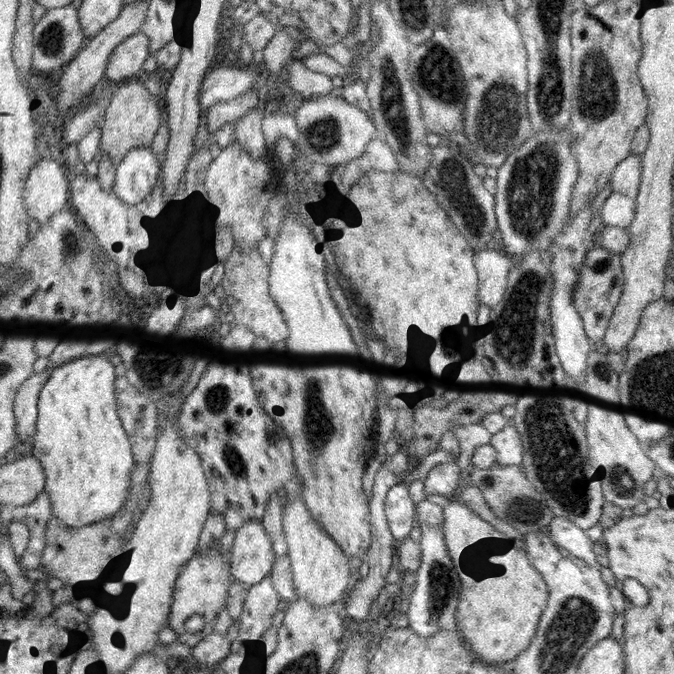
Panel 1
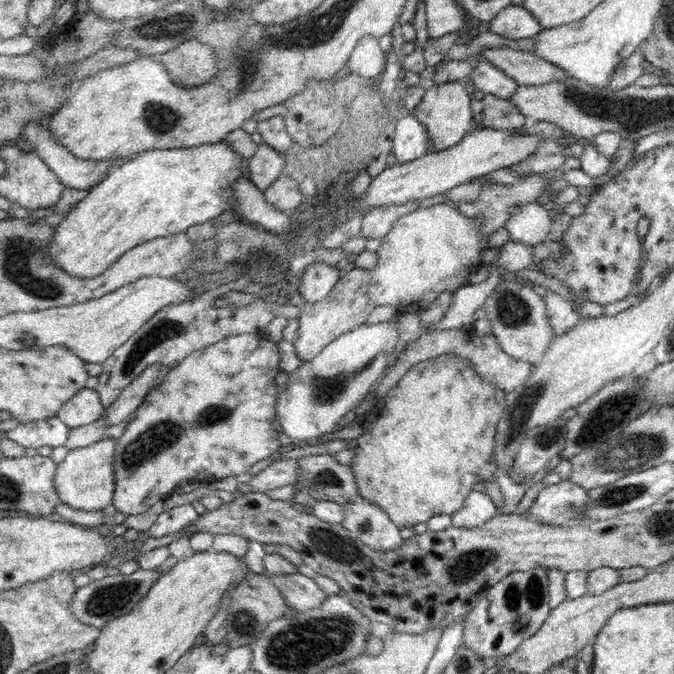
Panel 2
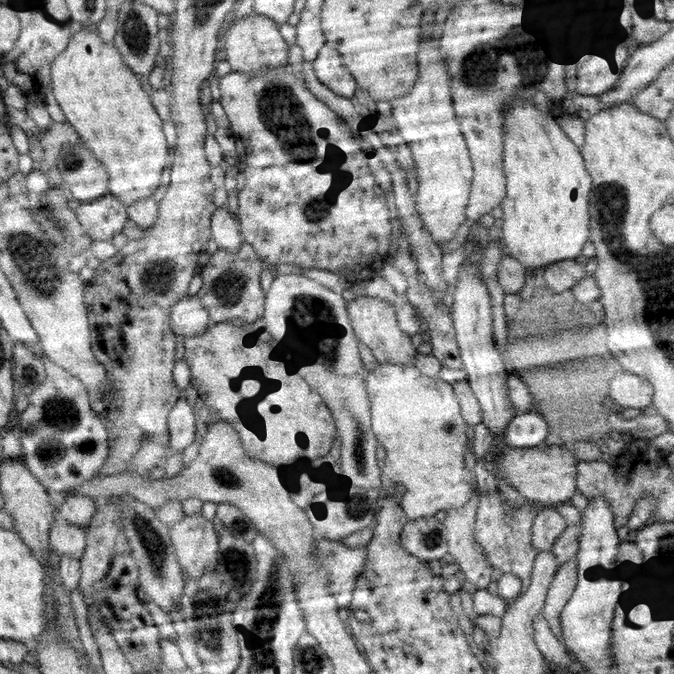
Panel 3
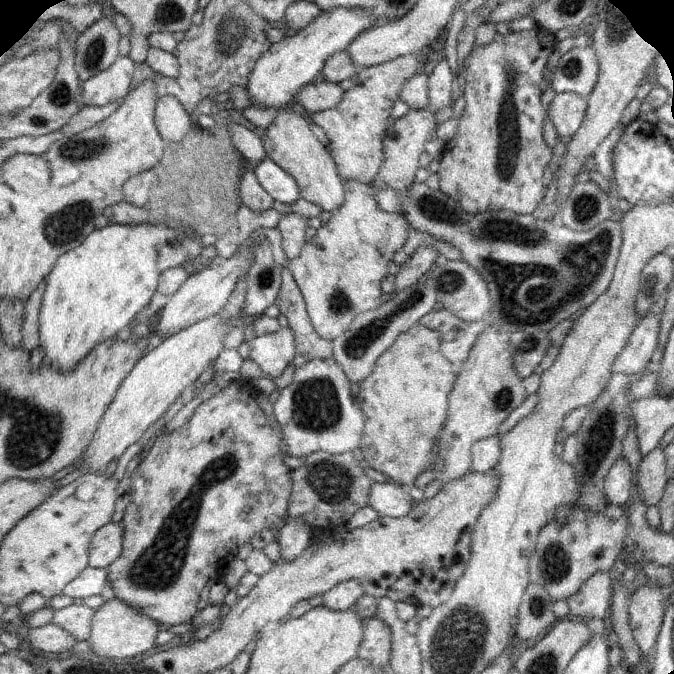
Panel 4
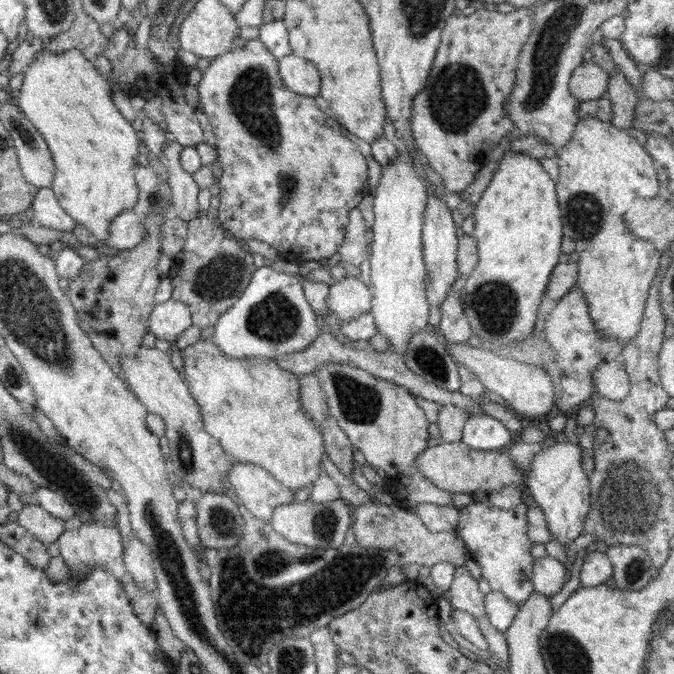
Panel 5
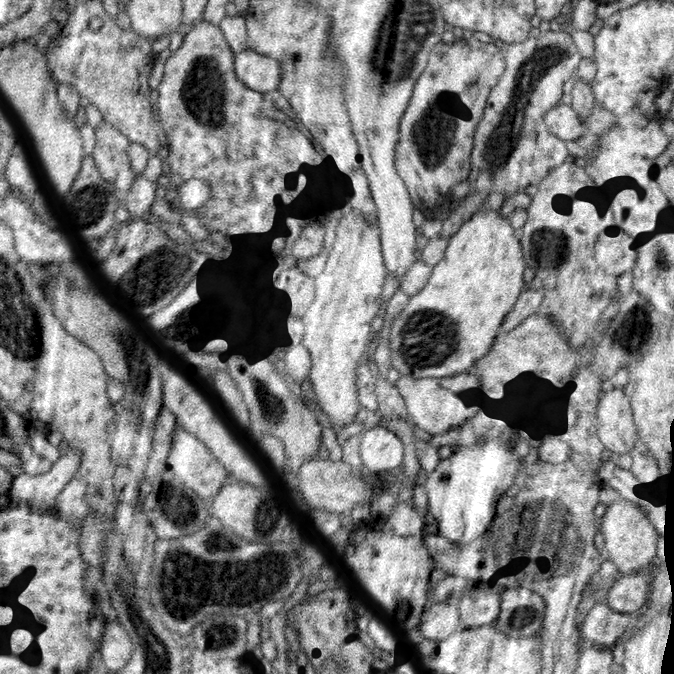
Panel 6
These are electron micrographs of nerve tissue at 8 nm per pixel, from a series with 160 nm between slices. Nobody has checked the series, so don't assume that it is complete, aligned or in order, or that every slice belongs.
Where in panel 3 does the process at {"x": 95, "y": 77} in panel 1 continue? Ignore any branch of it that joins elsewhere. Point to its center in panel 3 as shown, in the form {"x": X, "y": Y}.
{"x": 567, "y": 578}

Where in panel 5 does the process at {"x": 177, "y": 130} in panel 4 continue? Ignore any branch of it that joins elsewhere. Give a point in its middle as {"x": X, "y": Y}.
{"x": 612, "y": 382}

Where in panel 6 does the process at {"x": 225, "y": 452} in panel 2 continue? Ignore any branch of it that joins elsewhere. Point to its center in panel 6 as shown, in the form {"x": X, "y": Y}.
{"x": 269, "y": 172}

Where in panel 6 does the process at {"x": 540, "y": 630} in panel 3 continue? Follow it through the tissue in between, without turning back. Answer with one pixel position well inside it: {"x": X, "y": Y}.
{"x": 391, "y": 578}

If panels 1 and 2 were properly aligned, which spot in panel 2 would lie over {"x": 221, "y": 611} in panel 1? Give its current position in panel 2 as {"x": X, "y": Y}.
{"x": 23, "y": 398}

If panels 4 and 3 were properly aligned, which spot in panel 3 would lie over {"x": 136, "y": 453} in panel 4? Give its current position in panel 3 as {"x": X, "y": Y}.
{"x": 394, "y": 151}

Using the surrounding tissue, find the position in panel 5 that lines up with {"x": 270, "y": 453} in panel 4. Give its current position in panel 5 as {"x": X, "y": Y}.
{"x": 266, "y": 252}

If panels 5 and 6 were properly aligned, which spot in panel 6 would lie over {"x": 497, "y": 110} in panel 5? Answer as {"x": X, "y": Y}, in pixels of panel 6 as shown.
{"x": 474, "y": 143}

